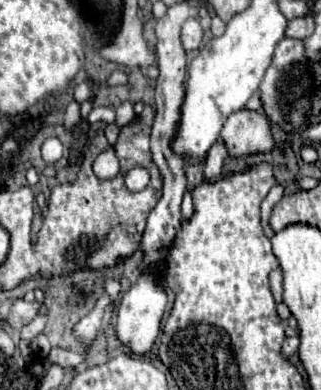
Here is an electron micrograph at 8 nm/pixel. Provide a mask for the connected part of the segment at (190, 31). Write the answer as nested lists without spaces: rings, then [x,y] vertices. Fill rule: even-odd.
[[[191,17],[183,23],[183,29],[181,29],[181,43],[185,47],[185,51],[195,51],[201,47],[201,41],[203,41],[203,29],[199,25],[199,19],[197,17]]]

